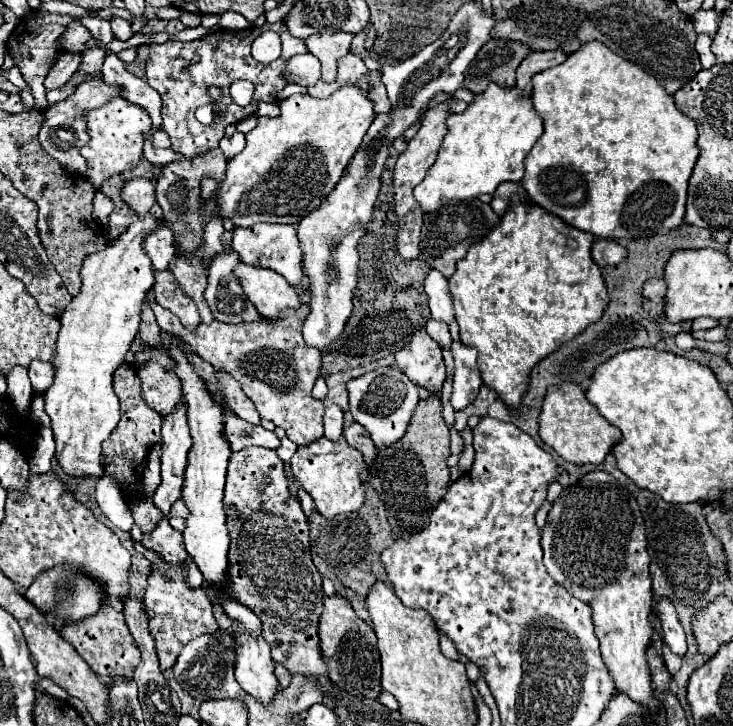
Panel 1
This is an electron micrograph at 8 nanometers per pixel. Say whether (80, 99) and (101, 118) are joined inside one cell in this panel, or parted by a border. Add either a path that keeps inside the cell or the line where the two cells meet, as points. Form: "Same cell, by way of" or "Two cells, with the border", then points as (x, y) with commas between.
Two cells, with the border (85, 176), (88, 170), (88, 162), (84, 159), (80, 149), (89, 143), (86, 115), (88, 111), (103, 107), (112, 99), (121, 96)

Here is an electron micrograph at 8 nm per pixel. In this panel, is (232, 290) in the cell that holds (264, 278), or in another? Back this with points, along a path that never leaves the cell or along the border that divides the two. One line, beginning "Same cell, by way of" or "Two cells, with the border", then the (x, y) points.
Two cells, with the border (241, 262), (238, 263), (235, 274), (244, 288), (246, 297), (256, 306), (256, 309), (258, 309), (263, 318)

